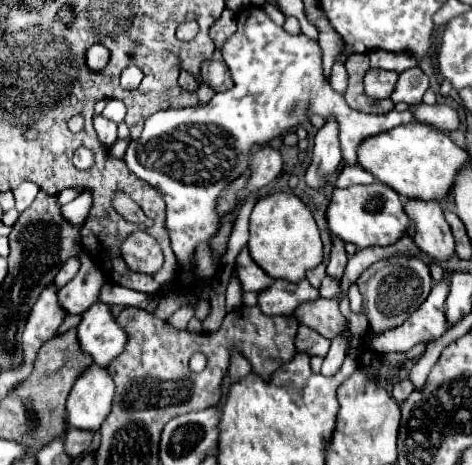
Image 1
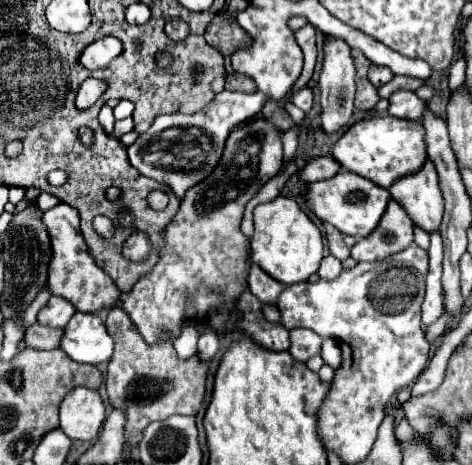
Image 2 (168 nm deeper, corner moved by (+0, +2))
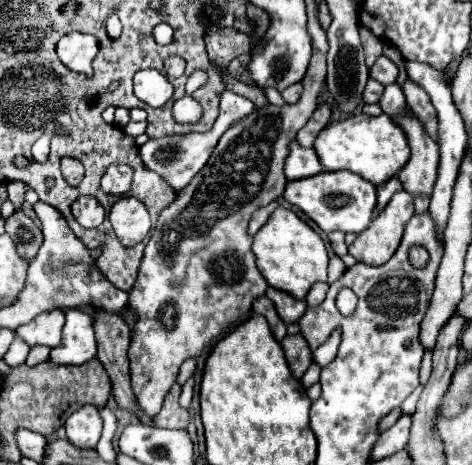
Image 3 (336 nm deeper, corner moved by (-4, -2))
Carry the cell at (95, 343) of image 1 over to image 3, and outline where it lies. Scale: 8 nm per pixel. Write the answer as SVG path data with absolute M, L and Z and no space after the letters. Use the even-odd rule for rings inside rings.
M82 308L64 310L66 322L62 328L62 344L50 350L50 362L54 364L86 364L96 358L96 338L92 328L92 316Z

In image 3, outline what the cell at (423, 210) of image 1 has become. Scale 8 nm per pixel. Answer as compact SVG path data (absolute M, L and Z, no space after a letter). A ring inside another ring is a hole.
M410 112L402 116L392 116L394 124L402 126L408 144L410 144L410 160L400 168L398 178L404 184L404 190L412 196L416 194L432 194L432 186L436 182L438 170L438 144L428 136L422 128L422 122Z

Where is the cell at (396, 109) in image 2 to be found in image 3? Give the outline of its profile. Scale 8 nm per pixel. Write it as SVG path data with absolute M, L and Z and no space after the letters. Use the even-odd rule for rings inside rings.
M388 84L378 100L378 106L382 108L384 114L388 116L394 116L394 114L404 114L404 108L406 108L406 98L400 90L398 84Z

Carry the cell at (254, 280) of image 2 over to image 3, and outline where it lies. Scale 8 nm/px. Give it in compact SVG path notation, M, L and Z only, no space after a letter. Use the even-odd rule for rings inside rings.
M268 288L266 296L276 304L278 316L280 316L286 324L298 322L298 320L304 316L306 308L308 308L308 306L306 306L306 300L296 300L296 298L292 298L290 294L280 292L280 290L276 290L276 288Z

